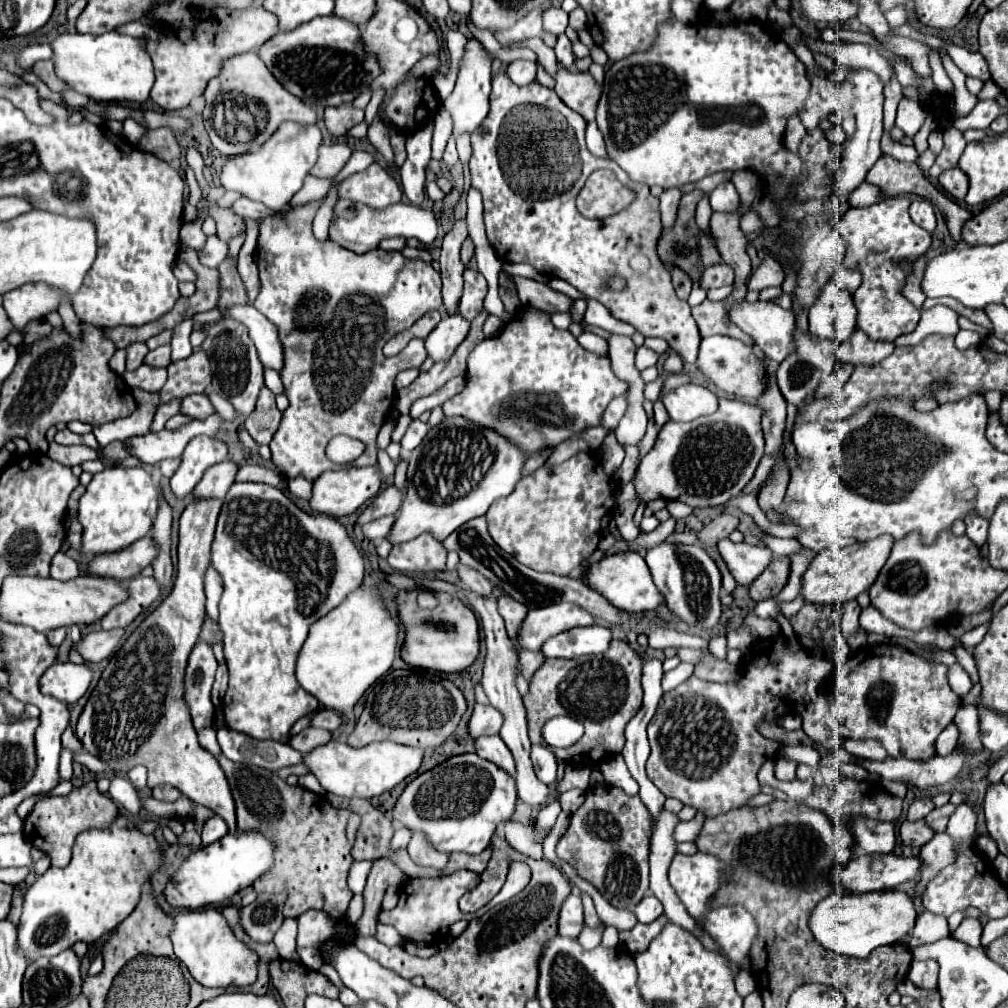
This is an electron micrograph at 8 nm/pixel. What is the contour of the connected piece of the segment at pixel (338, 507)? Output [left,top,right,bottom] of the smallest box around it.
[310,464,382,518]

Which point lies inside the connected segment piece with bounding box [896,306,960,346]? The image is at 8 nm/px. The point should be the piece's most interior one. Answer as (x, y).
(942, 320)

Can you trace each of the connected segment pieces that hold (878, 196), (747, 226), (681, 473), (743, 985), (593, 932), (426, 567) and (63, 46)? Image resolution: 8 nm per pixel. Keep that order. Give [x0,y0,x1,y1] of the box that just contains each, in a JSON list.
[[848,182,886,206],[740,208,762,234],[636,398,764,508],[734,970,757,998],[578,922,606,950],[388,532,446,572],[52,30,154,102]]

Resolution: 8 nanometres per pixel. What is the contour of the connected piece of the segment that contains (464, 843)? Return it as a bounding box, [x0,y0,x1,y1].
[392,754,516,854]

